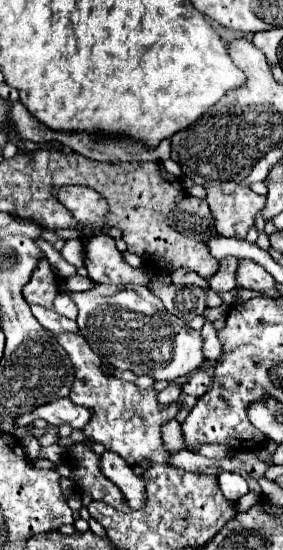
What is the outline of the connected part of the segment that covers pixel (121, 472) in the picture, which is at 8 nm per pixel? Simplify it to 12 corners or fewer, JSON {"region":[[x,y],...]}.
{"region":[[104,452],[100,468],[126,496],[144,508],[144,478],[116,452]]}

